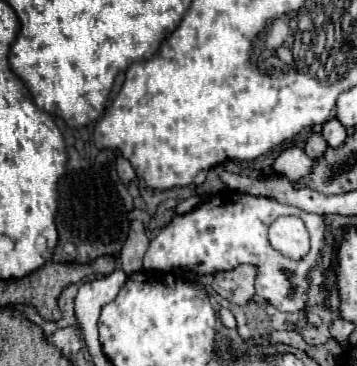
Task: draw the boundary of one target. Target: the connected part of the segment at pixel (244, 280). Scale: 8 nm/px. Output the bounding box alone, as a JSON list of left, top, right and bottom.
[212,264,256,306]

